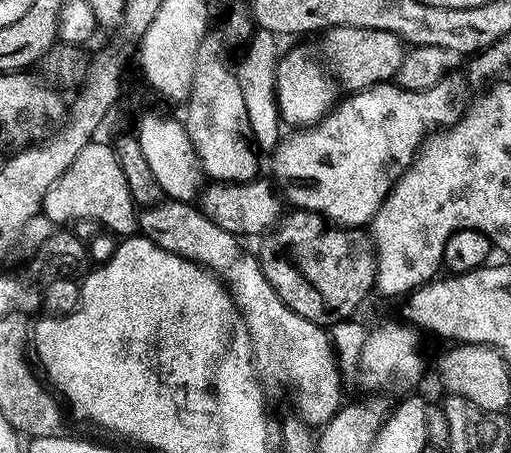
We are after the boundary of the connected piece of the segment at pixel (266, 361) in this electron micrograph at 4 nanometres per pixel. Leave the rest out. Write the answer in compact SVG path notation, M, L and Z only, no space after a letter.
M167 197L155 203L153 207L143 208L136 216L136 225L139 234L154 245L166 249L183 259L189 259L211 271L232 294L234 305L240 310L240 316L248 327L252 353L256 361L256 370L265 384L277 383L278 386L293 387L296 390L296 407L299 418L309 425L323 425L338 414L344 399L344 379L340 376L340 363L337 348L333 340L328 340L329 332L316 323L306 321L306 317L298 317L281 299L278 293L266 281L266 273L262 273L260 260L243 247L241 240L231 235L226 229L219 227L214 221L204 216L199 206L182 199L169 199Z

